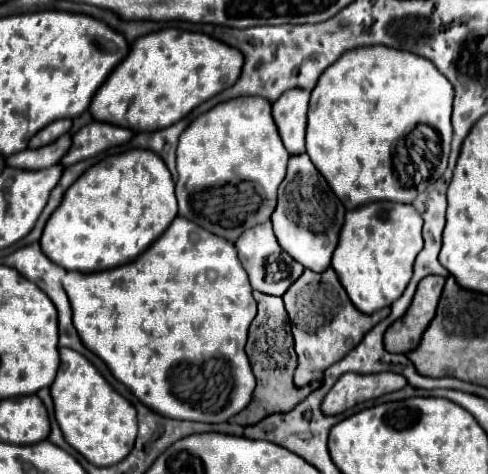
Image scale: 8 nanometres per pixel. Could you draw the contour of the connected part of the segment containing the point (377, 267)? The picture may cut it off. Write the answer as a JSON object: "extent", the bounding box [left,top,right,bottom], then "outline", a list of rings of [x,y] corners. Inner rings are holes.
{"extent":[331,202,423,314],"outline":[[[371,202],[347,212],[331,266],[357,310],[373,314],[401,296],[413,276],[413,260],[423,248],[421,228],[423,220],[411,204]]]}

